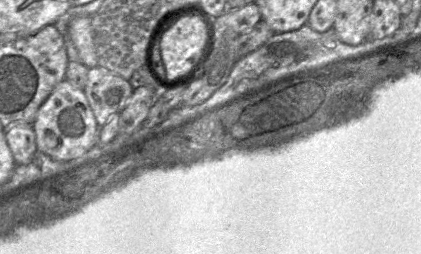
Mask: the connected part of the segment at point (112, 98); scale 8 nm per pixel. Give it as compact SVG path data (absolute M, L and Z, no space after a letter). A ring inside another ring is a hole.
M99 66L88 70L83 90L99 127L106 124L113 114L120 113L133 92L129 81Z

